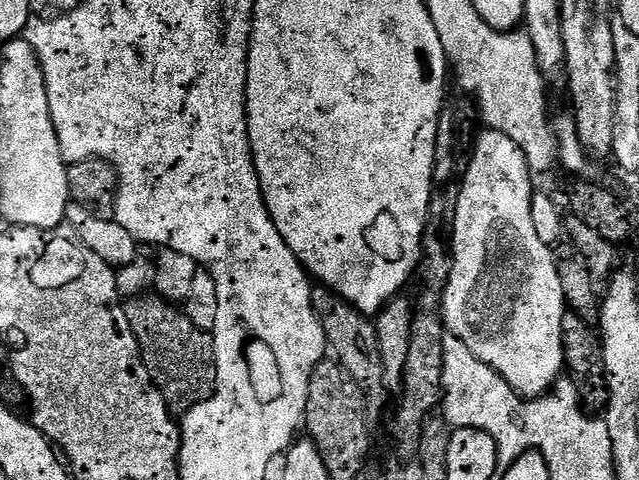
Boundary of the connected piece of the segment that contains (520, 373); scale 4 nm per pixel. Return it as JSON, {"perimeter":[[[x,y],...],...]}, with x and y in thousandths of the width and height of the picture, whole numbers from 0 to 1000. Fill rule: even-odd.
{"perimeter":[[[757,269],[748,281],[750,298],[743,304],[743,331],[731,346],[731,365],[723,365],[718,390],[718,415],[715,417],[715,458],[706,494],[706,573],[700,585],[700,606],[693,613],[693,677],[709,698],[715,700],[740,733],[746,750],[765,758],[765,767],[776,771],[789,792],[820,829],[847,829],[867,804],[869,794],[883,777],[881,760],[881,656],[884,635],[878,604],[876,577],[864,515],[847,508],[840,500],[840,481],[834,475],[834,450],[831,448],[831,371],[834,358],[825,348],[825,335],[818,323],[818,310],[803,292],[797,292],[776,271]]]}

